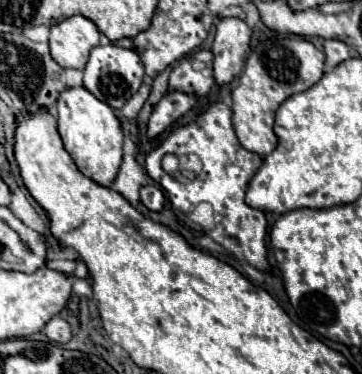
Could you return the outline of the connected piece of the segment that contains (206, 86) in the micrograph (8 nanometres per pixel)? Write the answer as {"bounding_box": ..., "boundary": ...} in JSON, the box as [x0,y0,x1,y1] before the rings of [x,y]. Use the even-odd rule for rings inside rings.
{"bounding_box":[168,50,214,96],"boundary":[[[196,50],[184,56],[170,74],[168,90],[194,92],[196,96],[206,96],[214,86],[214,54],[210,50]]]}

